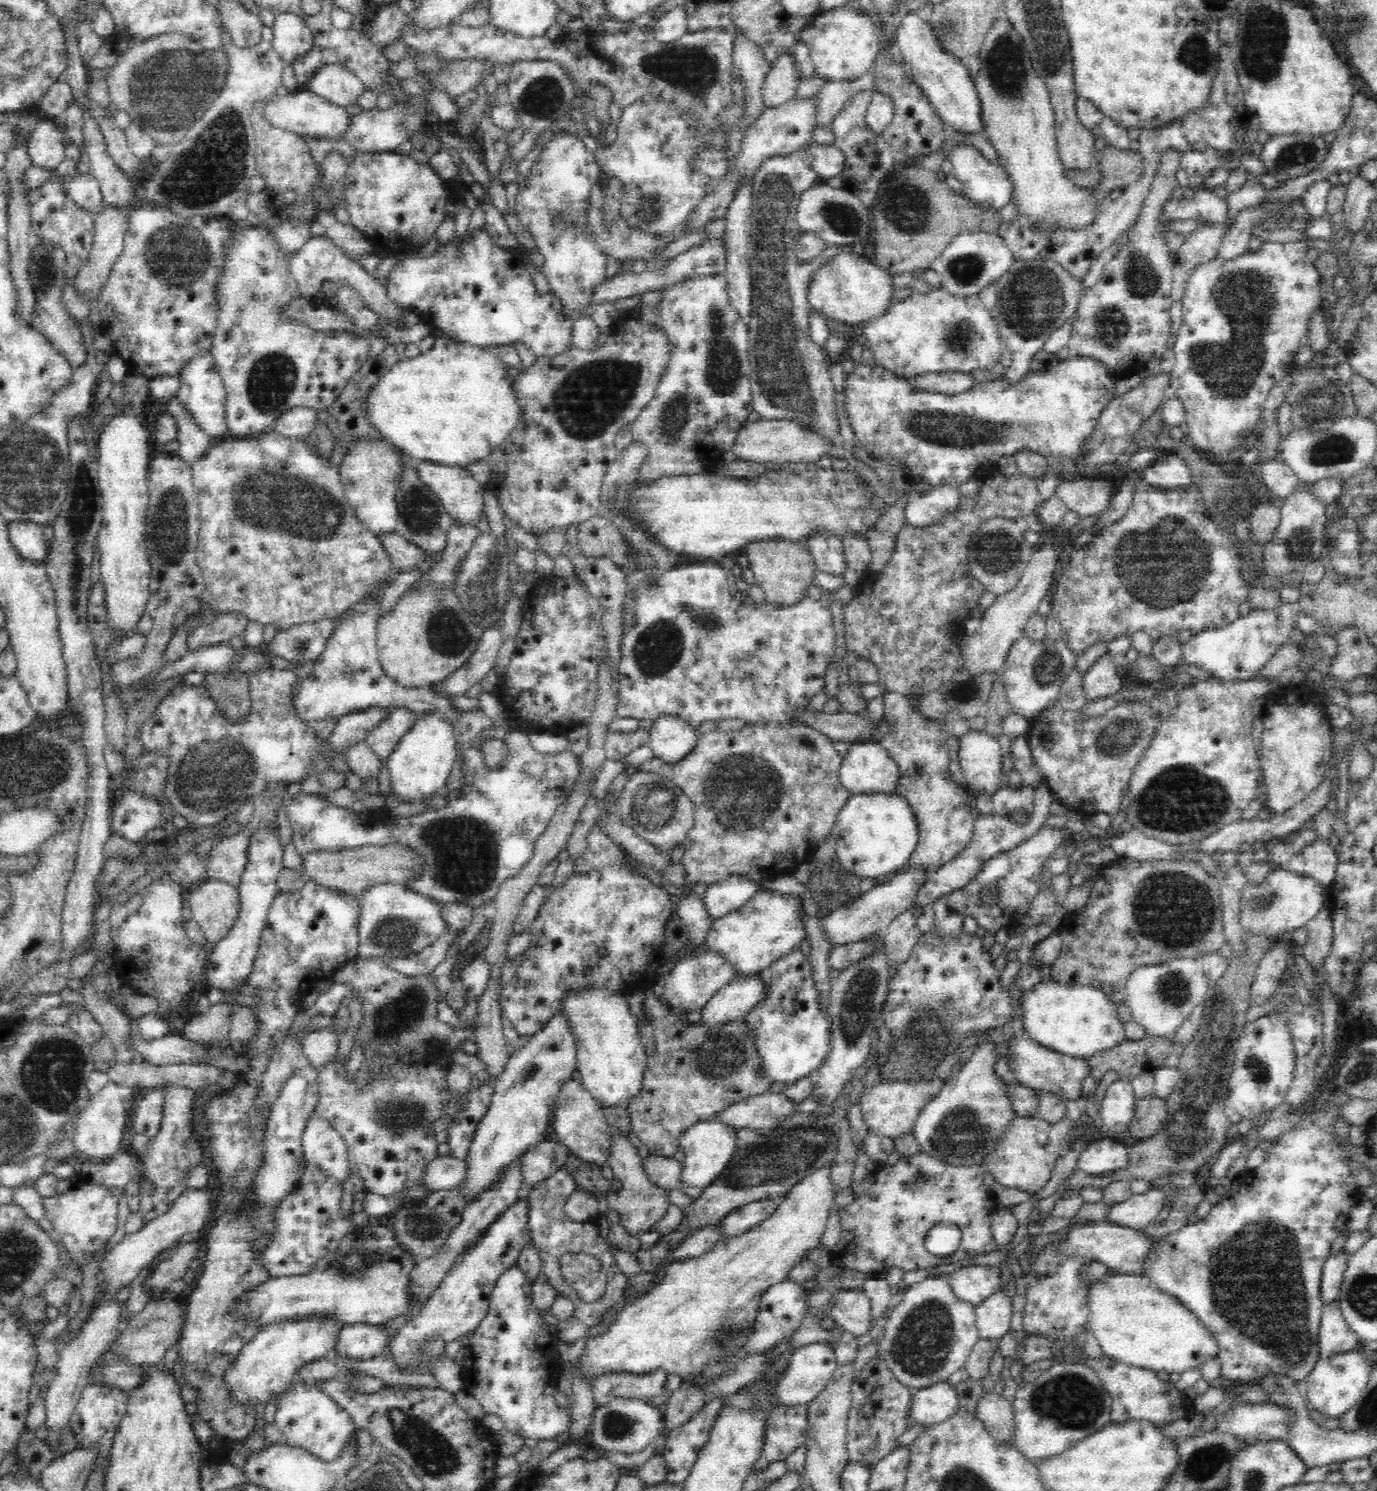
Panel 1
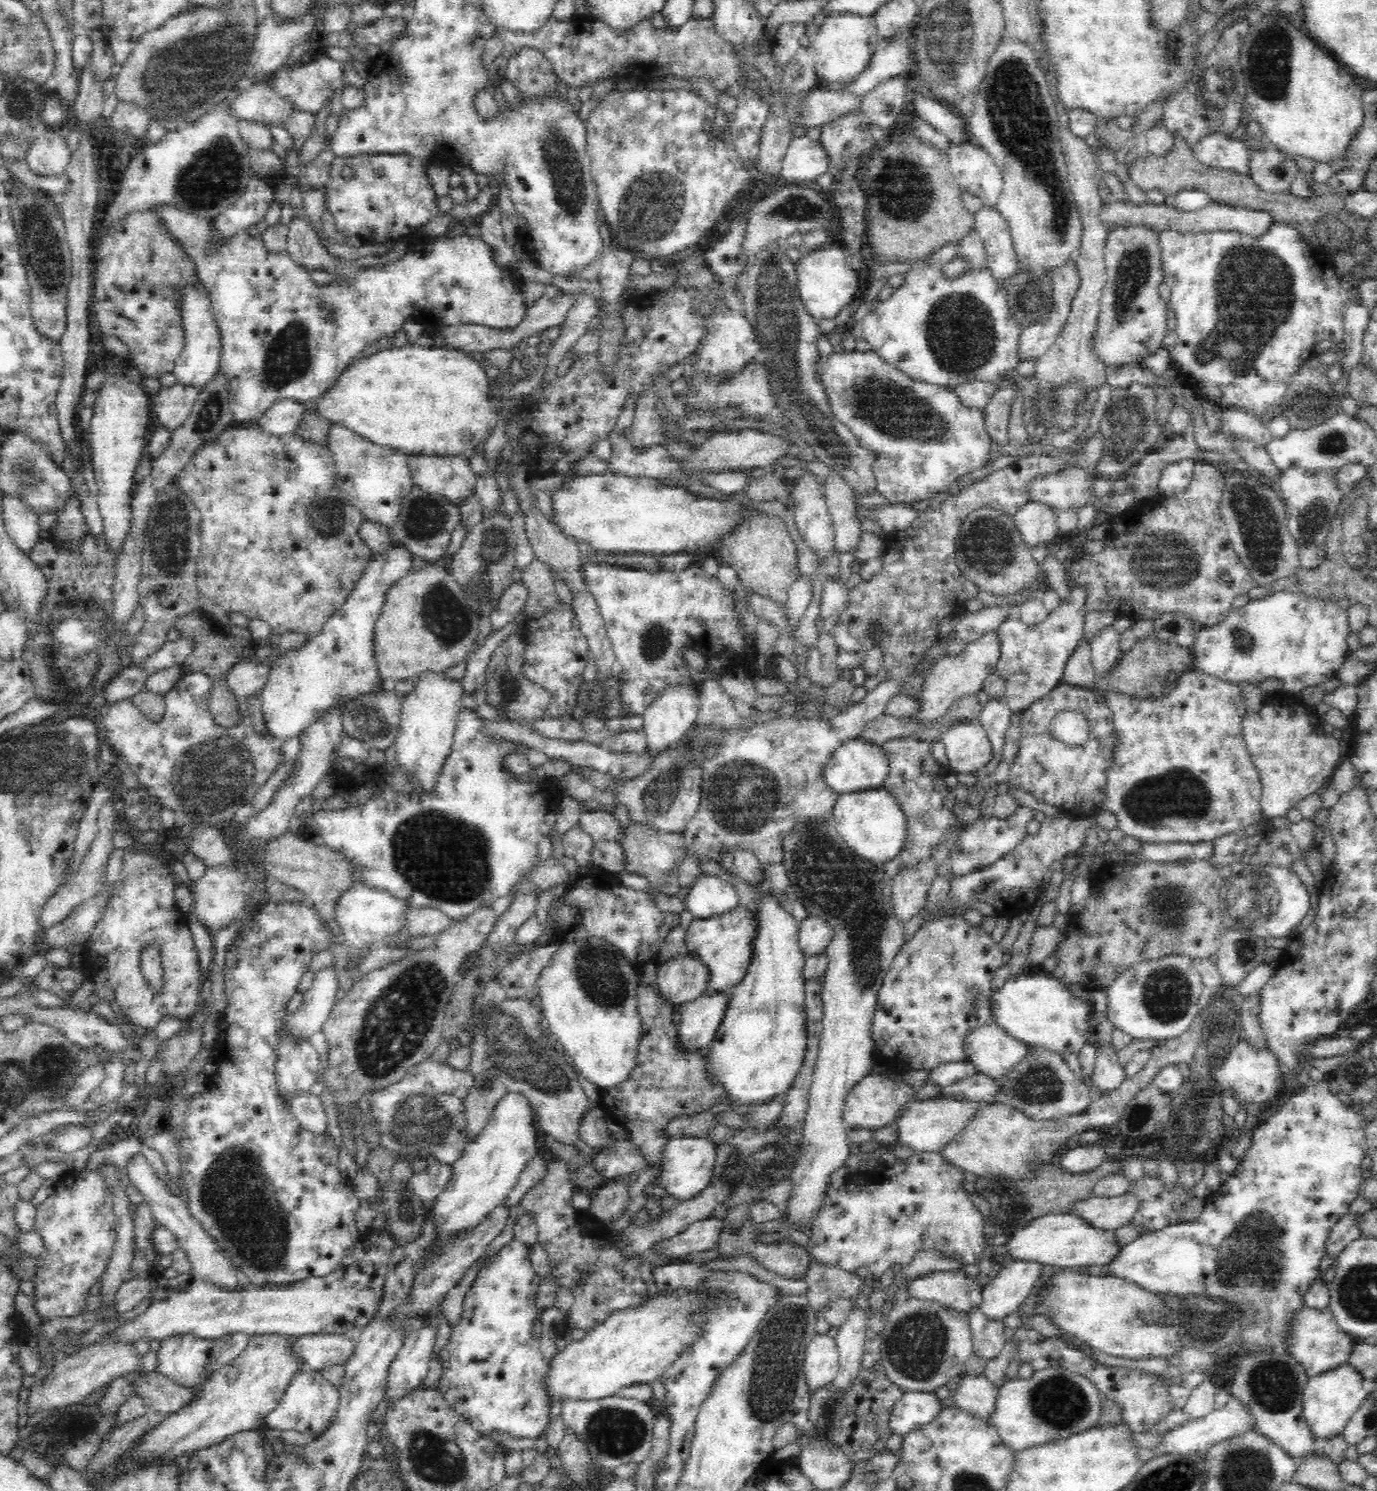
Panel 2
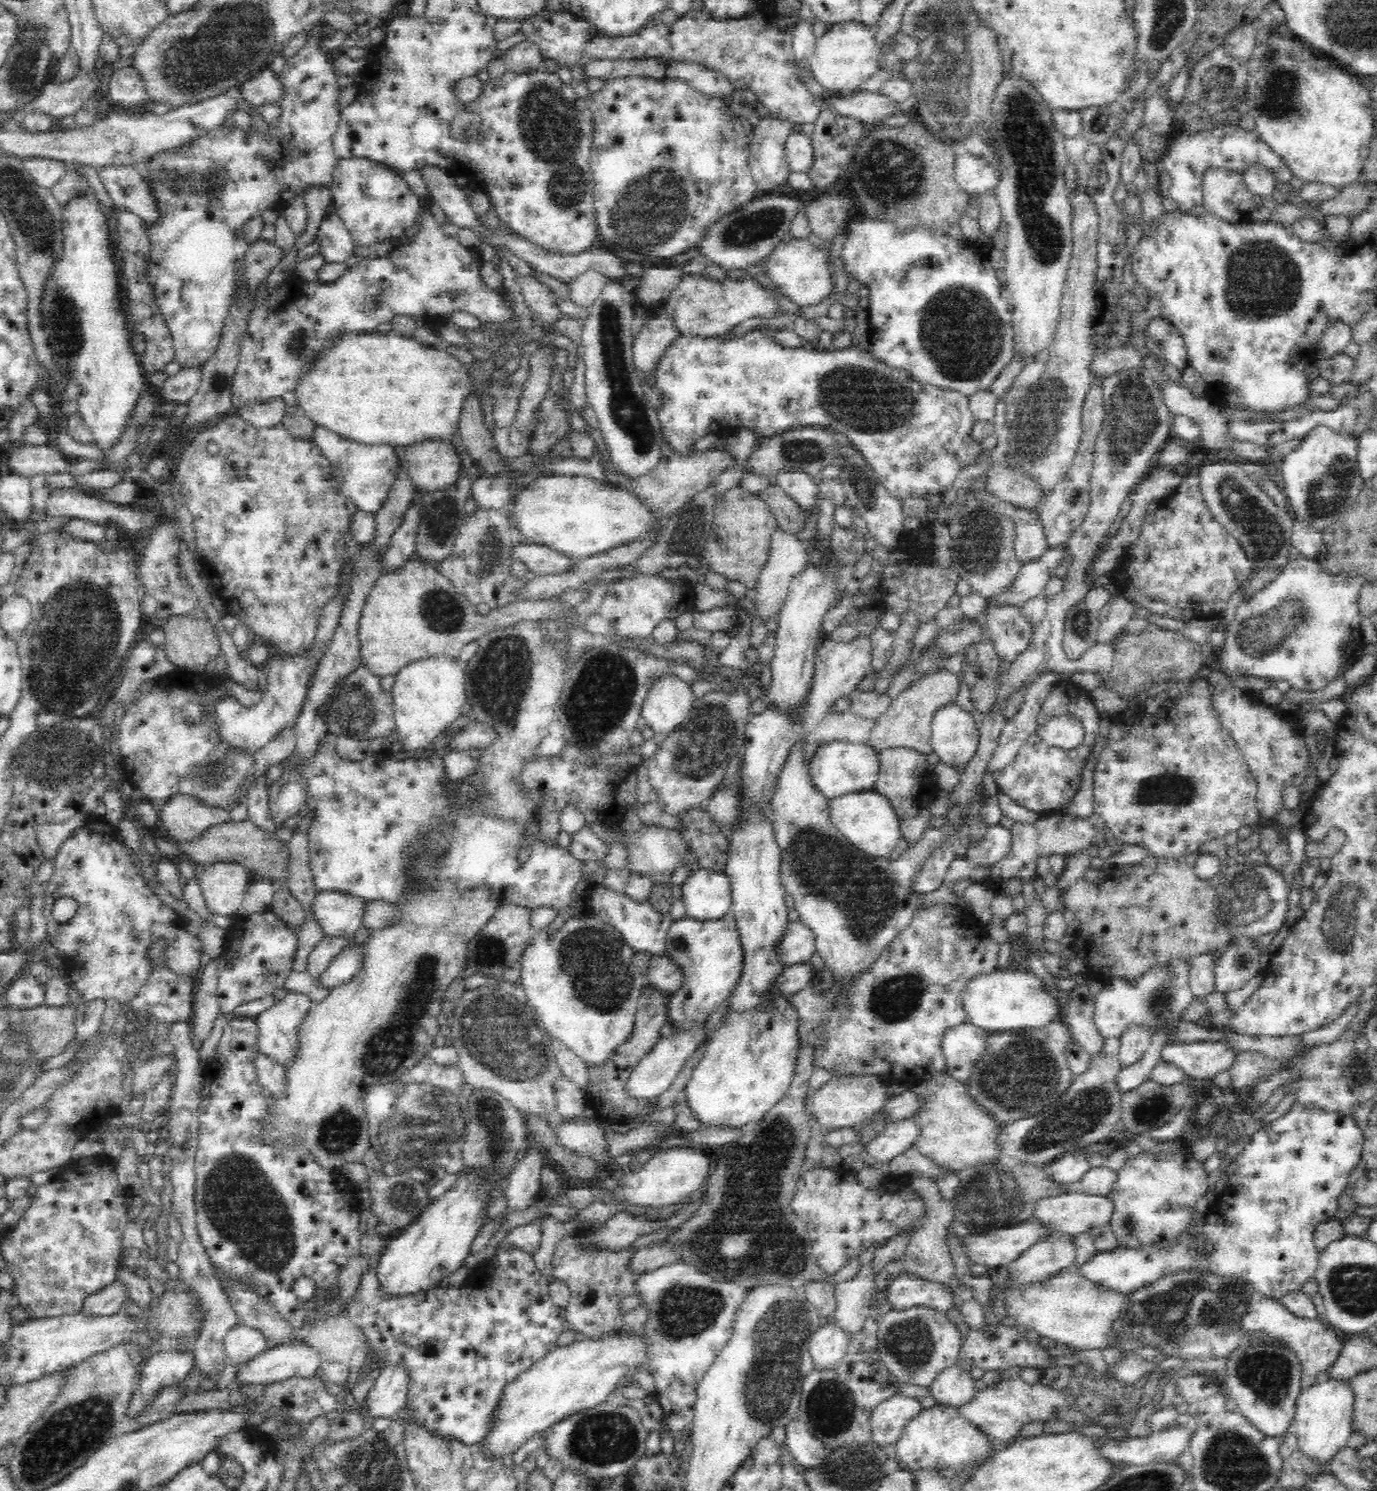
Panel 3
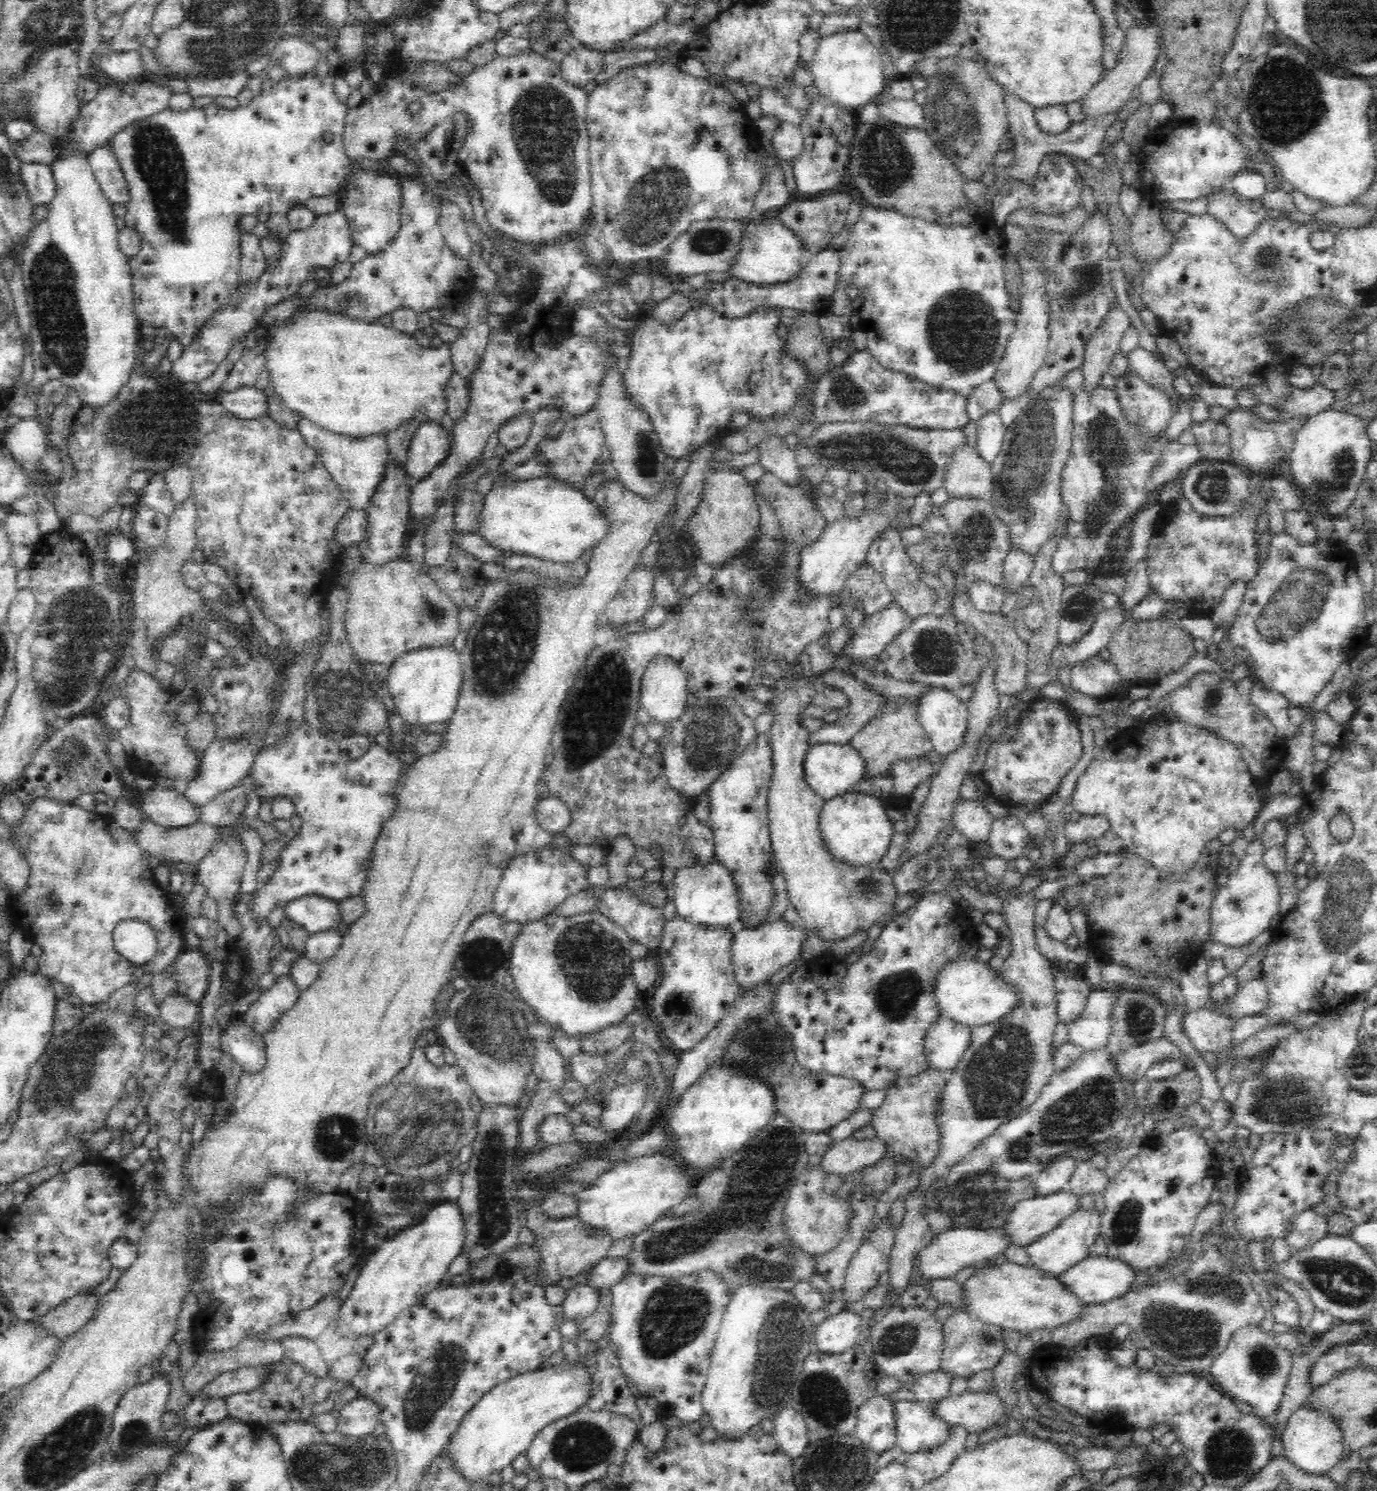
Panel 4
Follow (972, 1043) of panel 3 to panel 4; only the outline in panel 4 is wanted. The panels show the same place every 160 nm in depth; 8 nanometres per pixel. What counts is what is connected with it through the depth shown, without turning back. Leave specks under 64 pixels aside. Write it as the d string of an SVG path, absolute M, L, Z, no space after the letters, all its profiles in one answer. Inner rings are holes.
M939 1013L922 1034L922 1055L928 1066L948 1071L960 1058L970 1040L968 1027Z

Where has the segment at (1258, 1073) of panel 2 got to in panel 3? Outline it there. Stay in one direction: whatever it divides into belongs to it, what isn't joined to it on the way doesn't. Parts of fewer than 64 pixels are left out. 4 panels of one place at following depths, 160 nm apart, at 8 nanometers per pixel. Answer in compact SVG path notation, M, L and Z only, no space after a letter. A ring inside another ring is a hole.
M1173 1042L1164 1044L1158 1052L1158 1060L1174 1063L1181 1068L1187 1077L1197 1080L1212 1078L1220 1070L1226 1069L1235 1058L1230 1051L1222 1049L1220 1045L1212 1042Z

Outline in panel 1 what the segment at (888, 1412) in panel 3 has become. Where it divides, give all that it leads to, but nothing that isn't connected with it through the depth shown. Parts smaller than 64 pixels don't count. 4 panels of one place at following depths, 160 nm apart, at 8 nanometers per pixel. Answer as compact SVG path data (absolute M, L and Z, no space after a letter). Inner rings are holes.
M942 1382L932 1387L912 1390L909 1408L907 1411L907 1427L937 1424L958 1407L956 1392Z

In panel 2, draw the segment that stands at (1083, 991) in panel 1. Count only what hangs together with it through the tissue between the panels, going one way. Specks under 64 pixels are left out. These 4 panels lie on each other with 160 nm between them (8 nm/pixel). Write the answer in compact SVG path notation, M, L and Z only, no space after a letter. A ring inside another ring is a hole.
M1044 972L1010 974L1004 984L994 986L987 994L987 1023L1000 1027L1012 1038L1023 1042L1044 1044L1056 1052L1060 1052L1069 1065L1074 1068L1072 1060L1076 1058L1078 1048L1086 1041L1087 1009L1092 1006L1072 995L1065 987L1062 979L1044 975Z

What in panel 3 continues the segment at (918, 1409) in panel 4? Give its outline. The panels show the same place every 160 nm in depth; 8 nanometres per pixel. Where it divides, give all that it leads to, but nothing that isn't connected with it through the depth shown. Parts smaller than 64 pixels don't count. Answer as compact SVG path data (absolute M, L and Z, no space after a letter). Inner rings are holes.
M937 1403L932 1408L921 1408L901 1427L900 1436L895 1442L898 1461L907 1468L920 1468L932 1464L946 1464L957 1469L963 1464L967 1472L974 1470L974 1464L996 1451L990 1449L990 1438L962 1421L958 1410L949 1403Z

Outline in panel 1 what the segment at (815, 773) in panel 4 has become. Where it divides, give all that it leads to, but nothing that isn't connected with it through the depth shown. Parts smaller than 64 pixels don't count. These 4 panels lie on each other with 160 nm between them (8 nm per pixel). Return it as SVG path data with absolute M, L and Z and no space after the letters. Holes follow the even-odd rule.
M870 741L868 743L852 743L848 752L840 756L840 764L835 773L835 780L852 793L862 792L893 792L894 784L898 780L898 767L889 757L886 749L880 744Z

